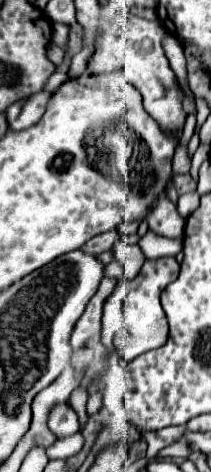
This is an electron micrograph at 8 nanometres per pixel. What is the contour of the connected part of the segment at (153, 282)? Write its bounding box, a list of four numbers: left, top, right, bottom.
[115,258,179,362]

